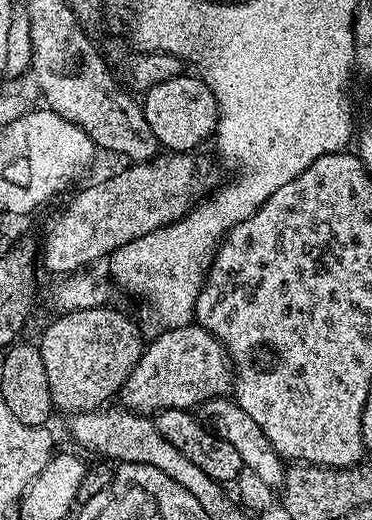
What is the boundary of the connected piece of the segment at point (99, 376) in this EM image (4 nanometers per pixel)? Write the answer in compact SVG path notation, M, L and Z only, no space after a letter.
M114 306L63 312L55 317L40 339L54 408L65 414L101 409L110 402L105 400L113 396L115 399L126 385L128 374L132 374L142 356L144 339L137 326Z

